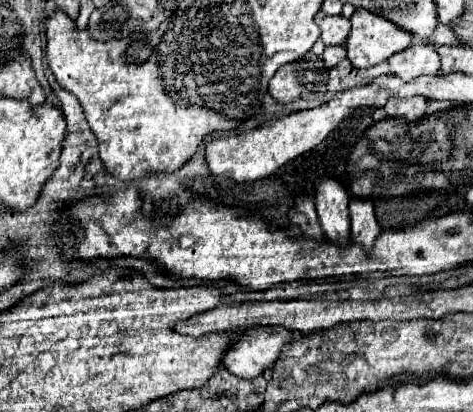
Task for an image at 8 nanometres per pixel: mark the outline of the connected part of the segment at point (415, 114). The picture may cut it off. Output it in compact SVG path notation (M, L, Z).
M409 97L409 99L389 99L385 105L389 117L403 117L405 121L421 121L427 115L427 99L425 97Z

